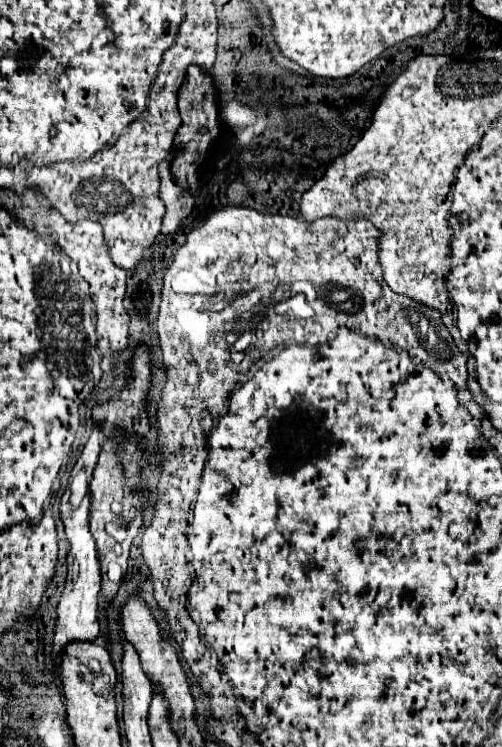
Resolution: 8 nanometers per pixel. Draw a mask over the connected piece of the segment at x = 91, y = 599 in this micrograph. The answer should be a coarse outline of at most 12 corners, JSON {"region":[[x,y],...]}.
{"region":[[89,493],[61,497],[71,545],[53,653],[101,635]]}

